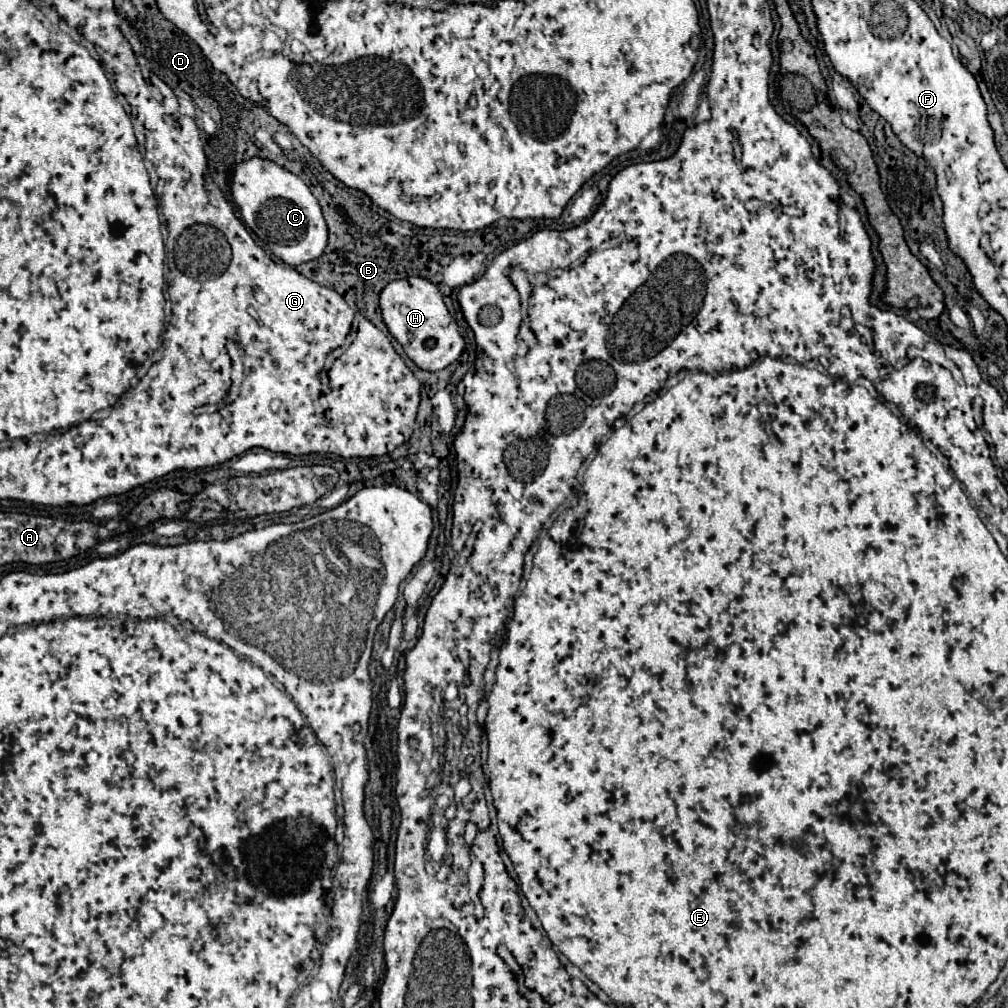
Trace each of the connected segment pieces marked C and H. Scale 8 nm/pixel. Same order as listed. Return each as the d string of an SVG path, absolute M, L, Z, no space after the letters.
M251 157L235 167L229 189L243 223L255 231L283 263L295 267L321 257L327 247L327 225L317 199L297 175L285 171L271 159Z
M407 277L391 281L381 291L381 315L389 333L401 343L405 355L425 371L441 371L463 353L465 341L455 319L449 315L441 291L423 277Z

